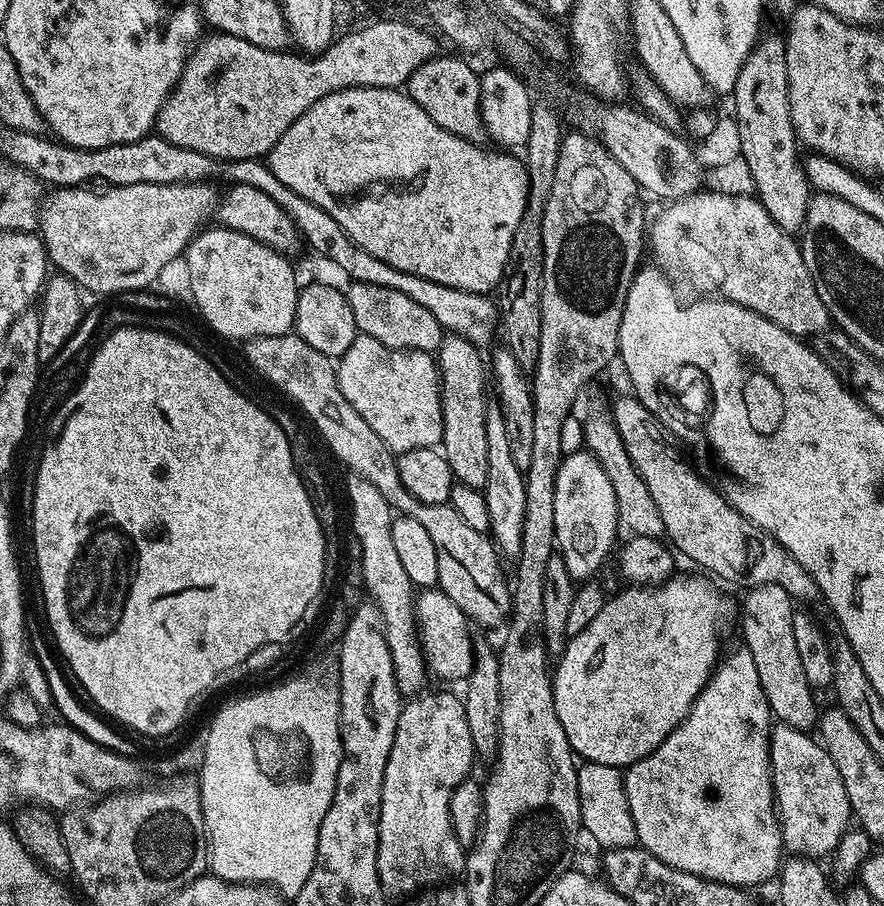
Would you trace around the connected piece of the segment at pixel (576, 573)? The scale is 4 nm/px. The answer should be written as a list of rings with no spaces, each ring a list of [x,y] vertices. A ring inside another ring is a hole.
[[[587,450],[564,456],[554,482],[555,547],[566,562],[566,570],[570,572],[573,580],[588,582],[595,577],[592,575],[603,566],[604,559],[611,550],[613,553],[617,543],[616,528],[620,527],[614,486],[610,486],[610,478],[606,478],[602,462],[598,462],[593,452]]]

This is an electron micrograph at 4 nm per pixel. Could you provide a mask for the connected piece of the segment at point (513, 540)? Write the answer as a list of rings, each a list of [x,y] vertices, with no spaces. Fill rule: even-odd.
[[[489,407],[486,414],[486,451],[489,455],[489,470],[486,473],[486,486],[482,489],[486,498],[486,510],[490,514],[490,539],[496,545],[499,555],[507,558],[519,557],[526,518],[525,473],[510,455],[510,441],[506,434],[506,422],[499,407]]]

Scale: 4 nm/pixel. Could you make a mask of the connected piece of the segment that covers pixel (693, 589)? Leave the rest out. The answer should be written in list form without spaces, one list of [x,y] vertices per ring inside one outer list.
[[[679,574],[673,575],[671,578],[663,581],[659,586],[628,586],[625,587],[625,592],[620,592],[616,597],[609,599],[604,605],[604,609],[598,614],[598,618],[594,618],[594,622],[590,622],[590,626],[586,626],[586,630],[582,630],[577,634],[577,636],[571,637],[565,643],[563,652],[560,653],[558,657],[558,663],[560,665],[555,665],[554,675],[552,678],[552,693],[554,694],[554,710],[558,714],[558,722],[562,722],[562,730],[566,730],[566,738],[570,742],[573,753],[581,761],[587,762],[589,764],[601,764],[602,766],[614,766],[621,770],[627,769],[629,764],[638,762],[642,758],[646,758],[648,755],[656,749],[665,738],[667,738],[671,732],[688,717],[688,711],[692,708],[692,703],[696,701],[696,696],[700,693],[701,689],[704,688],[705,681],[708,680],[709,676],[712,675],[714,671],[714,665],[718,660],[718,651],[716,652],[716,632],[712,629],[712,620],[708,615],[712,612],[712,607],[715,606],[716,600],[712,597],[712,588],[708,585],[709,577],[704,574],[696,574],[700,576],[679,576]]]

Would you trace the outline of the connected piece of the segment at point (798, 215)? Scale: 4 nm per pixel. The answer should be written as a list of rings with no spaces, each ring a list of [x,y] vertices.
[[[767,36],[757,43],[742,70],[738,70],[730,100],[736,111],[736,136],[740,139],[738,152],[746,158],[750,174],[754,174],[755,195],[782,231],[796,234],[804,227],[810,181],[805,165],[796,157],[798,137],[790,118],[785,41]]]

